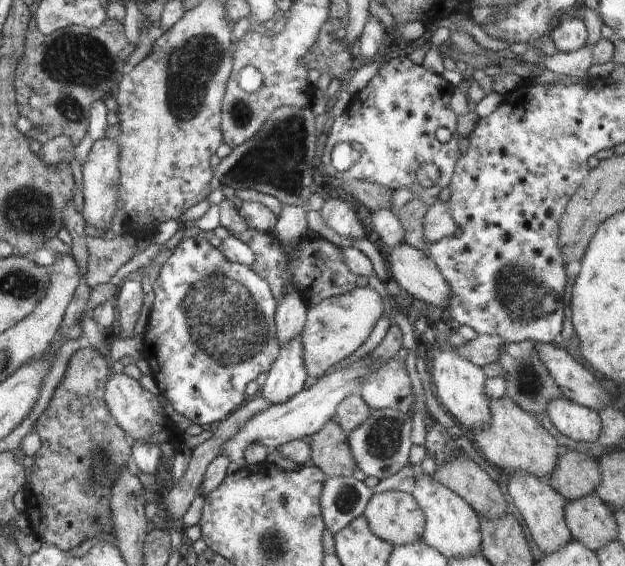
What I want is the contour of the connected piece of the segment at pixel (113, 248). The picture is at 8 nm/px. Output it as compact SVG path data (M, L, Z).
M128 234L106 238L86 237L88 269L86 283L95 288L106 284L136 253L137 240Z

